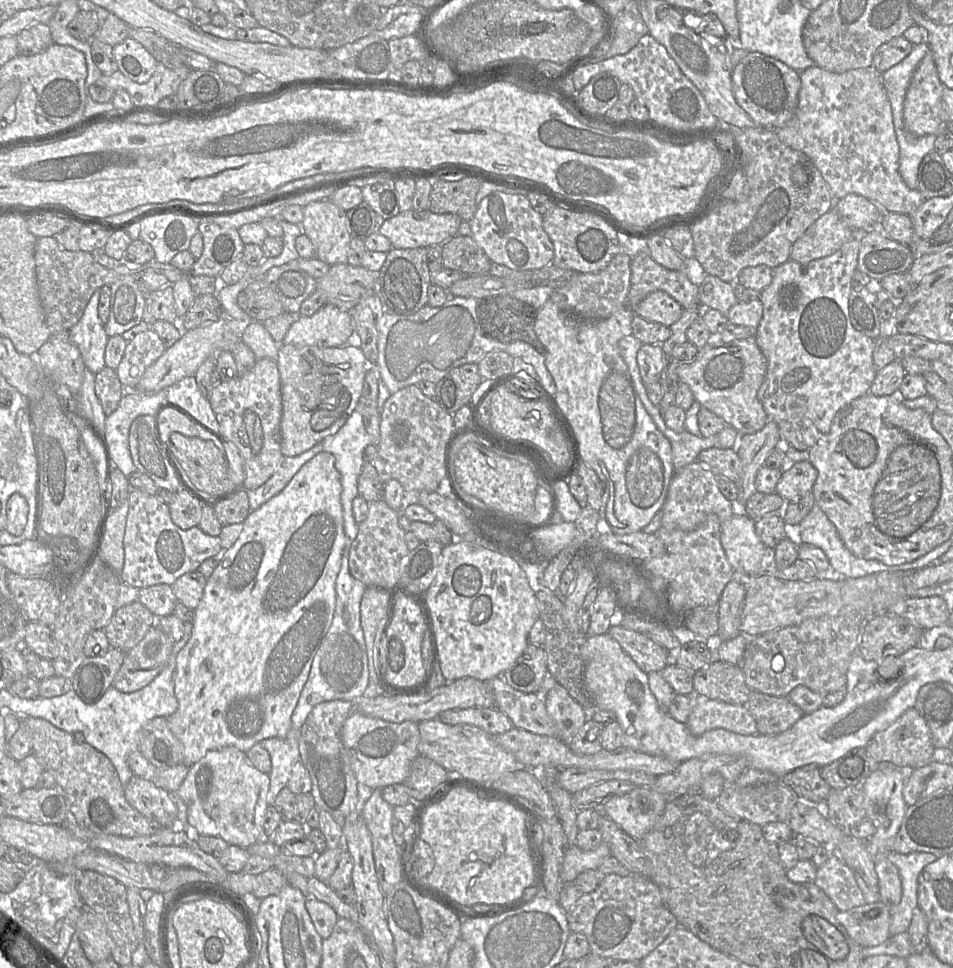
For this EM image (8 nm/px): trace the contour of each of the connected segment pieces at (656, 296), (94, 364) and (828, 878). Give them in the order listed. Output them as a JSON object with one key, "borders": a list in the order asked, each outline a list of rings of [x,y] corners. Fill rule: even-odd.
{"borders":[[[[659,290],[648,294],[632,310],[634,315],[649,322],[656,322],[669,327],[681,317],[684,309],[669,294]]],[[[100,290],[92,294],[80,320],[69,330],[69,340],[80,351],[86,369],[97,374],[106,367],[108,335],[98,316]]],[[[832,852],[827,861],[817,868],[814,883],[824,891],[839,911],[866,904],[856,881],[855,871]]]]}

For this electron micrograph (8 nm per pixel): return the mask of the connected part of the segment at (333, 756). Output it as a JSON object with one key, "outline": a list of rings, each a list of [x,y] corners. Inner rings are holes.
{"outline":[[[345,700],[325,701],[317,704],[309,713],[299,734],[300,761],[312,780],[311,795],[316,809],[327,811],[343,828],[347,818],[356,810],[359,782],[351,769],[344,748],[341,729],[344,721],[354,709],[354,703]]]}

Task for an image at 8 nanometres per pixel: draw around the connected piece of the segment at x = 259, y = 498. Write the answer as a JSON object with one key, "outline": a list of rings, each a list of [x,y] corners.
{"outline":[[[318,443],[299,456],[283,456],[272,476],[263,485],[255,490],[246,491],[249,497],[250,512],[257,510],[278,495],[301,467],[321,451],[323,451],[322,444]]]}

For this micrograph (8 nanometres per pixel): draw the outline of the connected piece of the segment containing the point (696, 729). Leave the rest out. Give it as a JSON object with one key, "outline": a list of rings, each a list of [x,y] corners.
{"outline":[[[699,693],[691,694],[691,708],[684,724],[696,736],[712,729],[725,729],[740,735],[758,733],[746,705],[711,699]]]}

